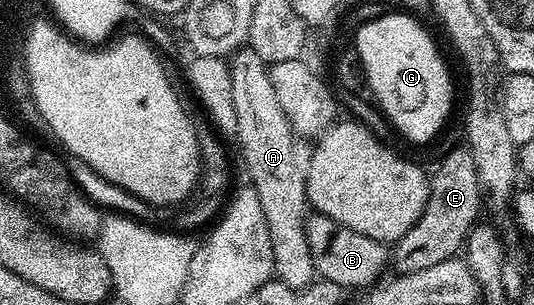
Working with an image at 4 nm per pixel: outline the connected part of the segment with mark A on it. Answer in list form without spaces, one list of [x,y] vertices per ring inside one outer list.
[[[245,45],[228,60],[231,69],[231,98],[235,101],[237,134],[235,142],[241,146],[245,167],[249,170],[252,190],[257,192],[259,205],[263,205],[263,217],[267,221],[267,233],[271,233],[273,269],[278,280],[296,289],[304,288],[315,279],[311,249],[307,245],[305,221],[310,210],[307,197],[310,152],[305,151],[302,140],[293,132],[279,97],[271,86],[269,68]]]

